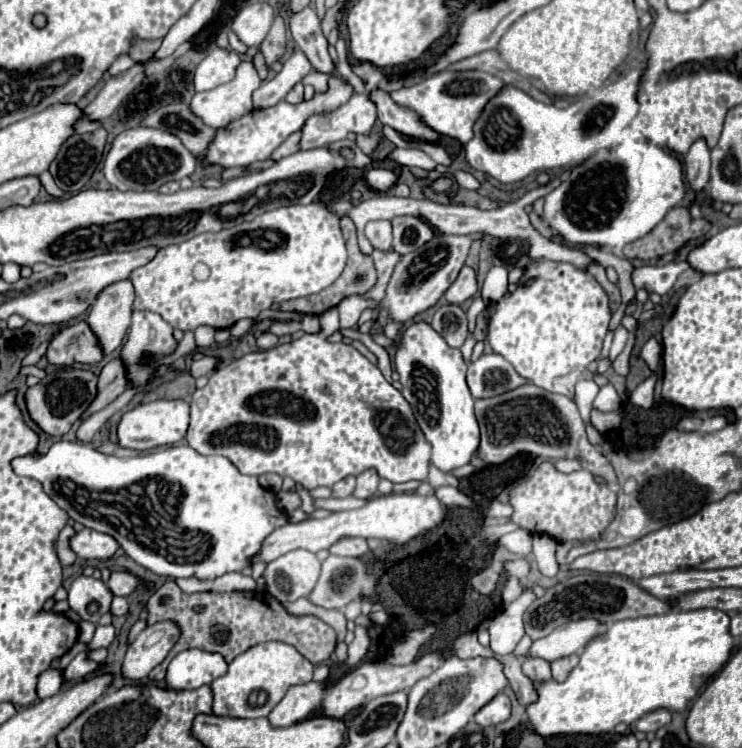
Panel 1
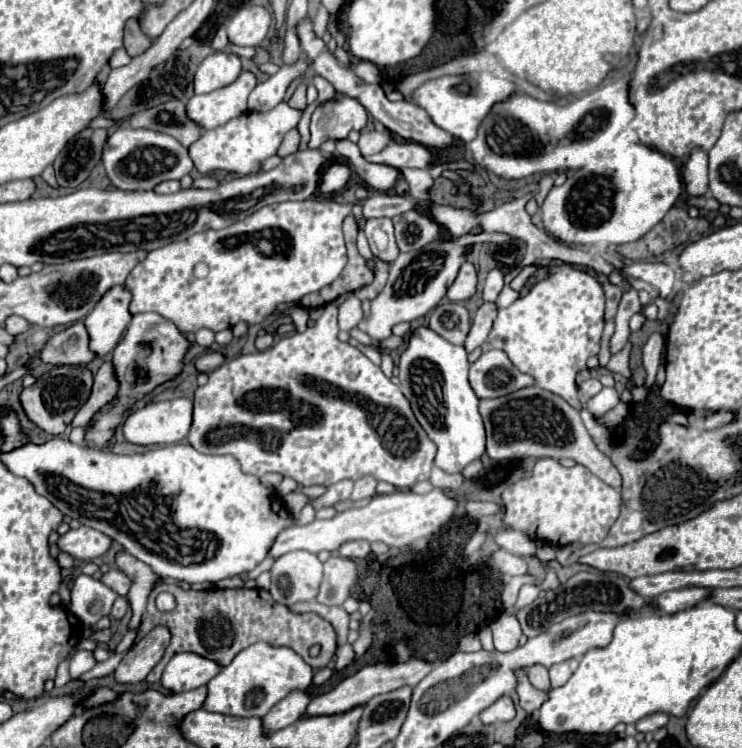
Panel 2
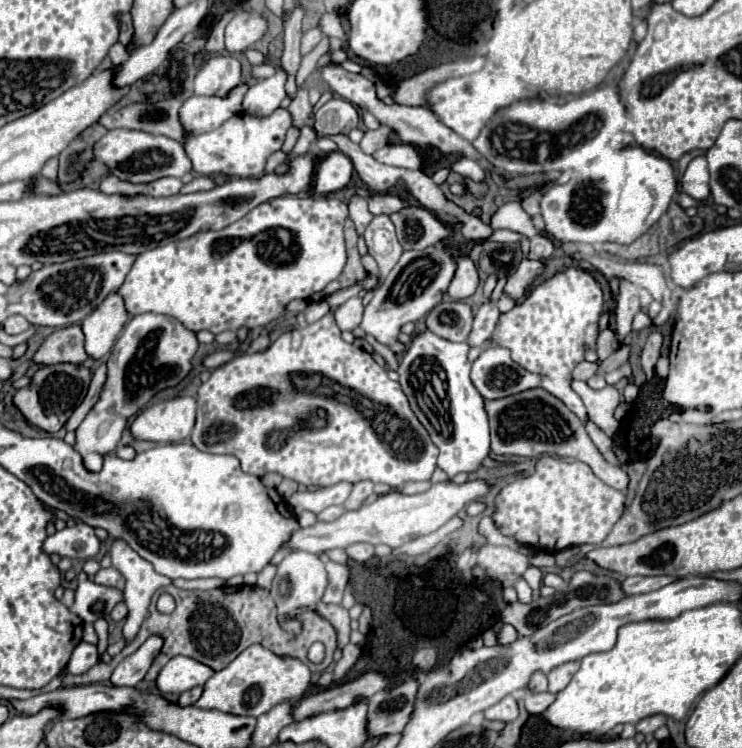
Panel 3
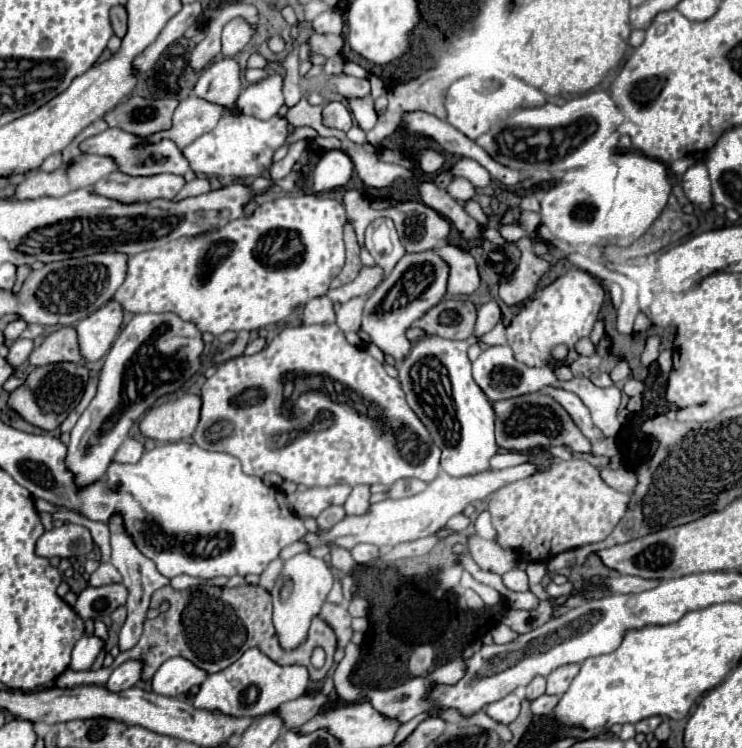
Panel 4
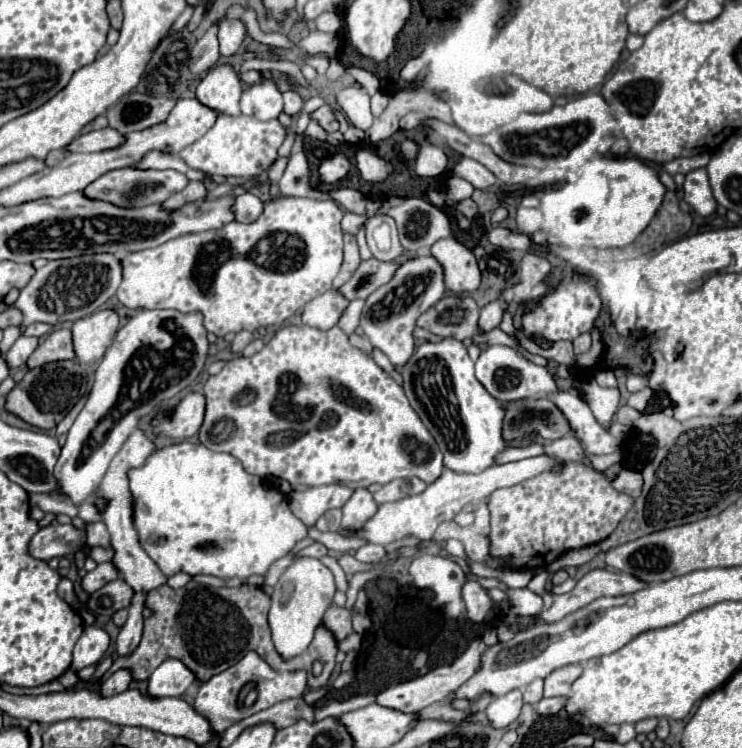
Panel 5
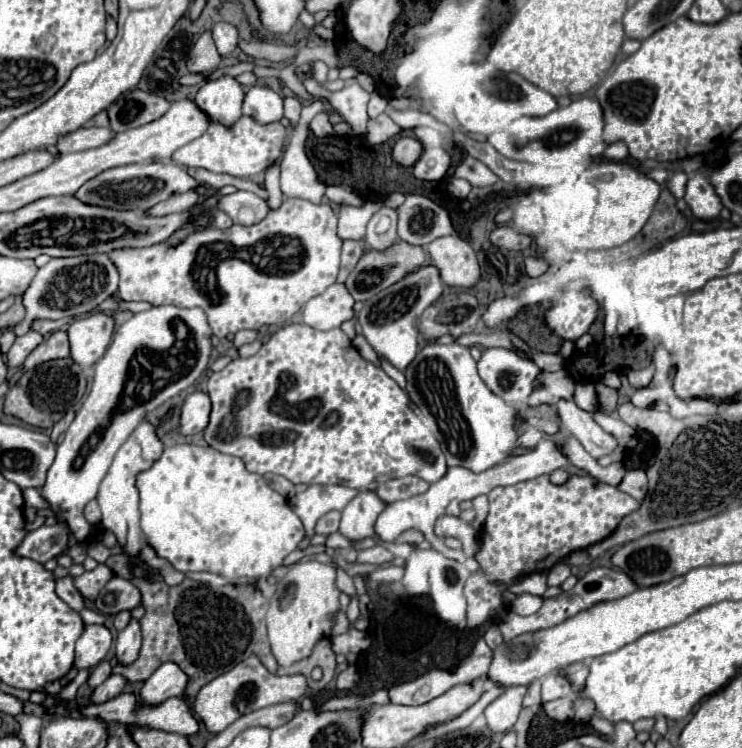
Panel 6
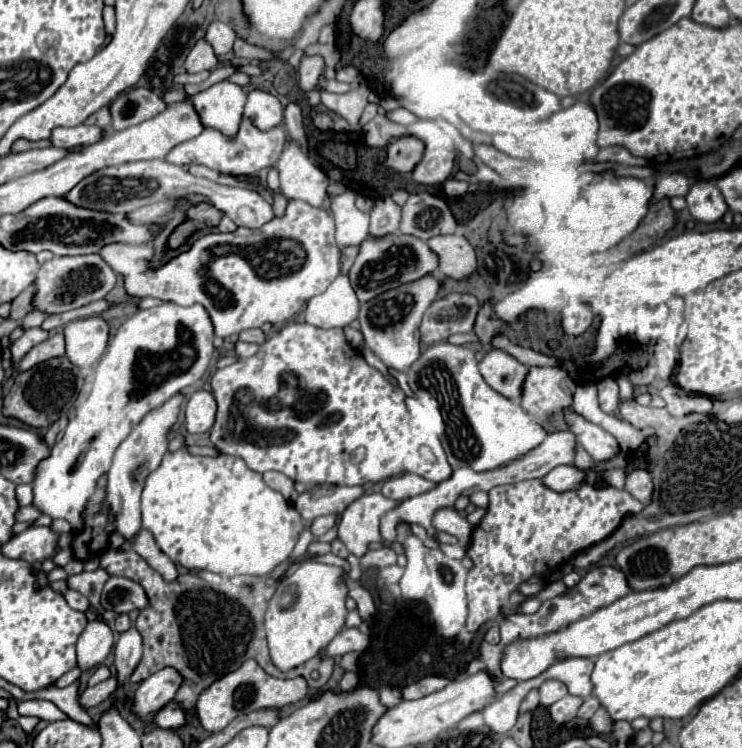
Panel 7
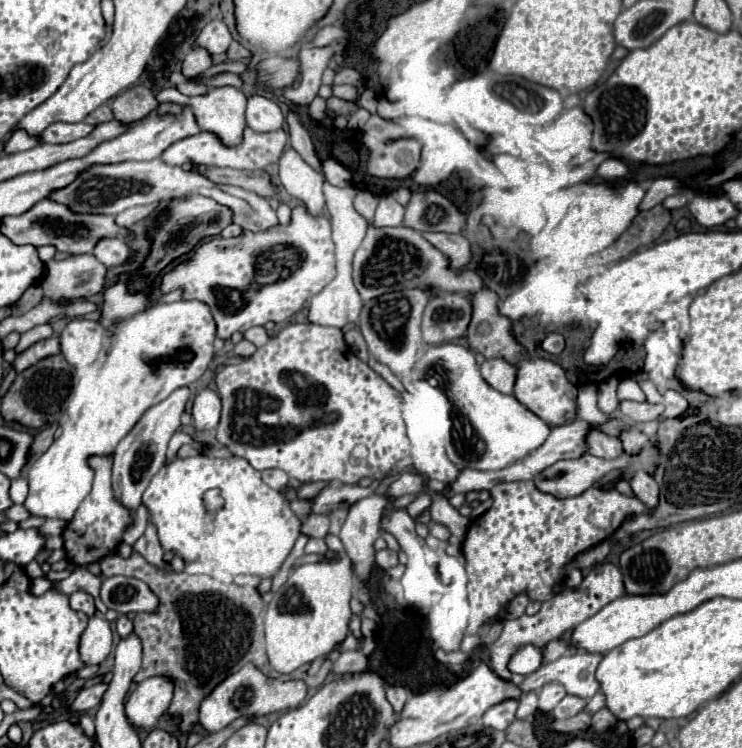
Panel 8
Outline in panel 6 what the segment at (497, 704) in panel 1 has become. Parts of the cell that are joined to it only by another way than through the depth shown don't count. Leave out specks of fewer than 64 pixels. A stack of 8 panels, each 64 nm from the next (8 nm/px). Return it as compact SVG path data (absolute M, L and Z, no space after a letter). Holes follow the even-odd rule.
M512 686L504 690L486 710L486 722L492 732L508 732L514 722L518 720L518 714L522 710L522 698L526 694L524 686Z

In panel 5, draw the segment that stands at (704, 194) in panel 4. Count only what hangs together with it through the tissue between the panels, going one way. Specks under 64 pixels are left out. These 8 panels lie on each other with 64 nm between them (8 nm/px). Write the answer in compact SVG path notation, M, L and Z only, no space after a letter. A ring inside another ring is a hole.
M696 168L686 174L684 200L703 217L710 216L716 210L716 200L712 196L712 188L704 168Z

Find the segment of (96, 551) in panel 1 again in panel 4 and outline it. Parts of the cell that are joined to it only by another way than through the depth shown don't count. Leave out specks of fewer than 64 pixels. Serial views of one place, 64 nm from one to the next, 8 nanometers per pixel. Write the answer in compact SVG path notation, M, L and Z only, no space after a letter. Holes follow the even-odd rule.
M64 524L44 532L36 542L36 554L44 558L78 558L88 556L94 550L94 540L90 530L78 524Z

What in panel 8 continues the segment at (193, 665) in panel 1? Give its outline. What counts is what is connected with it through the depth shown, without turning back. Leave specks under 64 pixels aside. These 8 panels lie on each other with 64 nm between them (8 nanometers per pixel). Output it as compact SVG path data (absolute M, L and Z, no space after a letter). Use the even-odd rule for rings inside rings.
M152 676L136 686L126 702L126 716L138 728L154 728L168 710L174 694L174 680L168 676Z

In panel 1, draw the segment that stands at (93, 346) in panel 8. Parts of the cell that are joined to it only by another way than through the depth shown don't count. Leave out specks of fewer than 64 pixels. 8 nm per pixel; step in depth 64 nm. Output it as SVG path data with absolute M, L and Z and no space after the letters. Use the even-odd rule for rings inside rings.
M128 278L106 286L92 304L86 320L92 326L92 332L100 338L104 354L112 354L122 348L130 328L132 304L134 286Z

